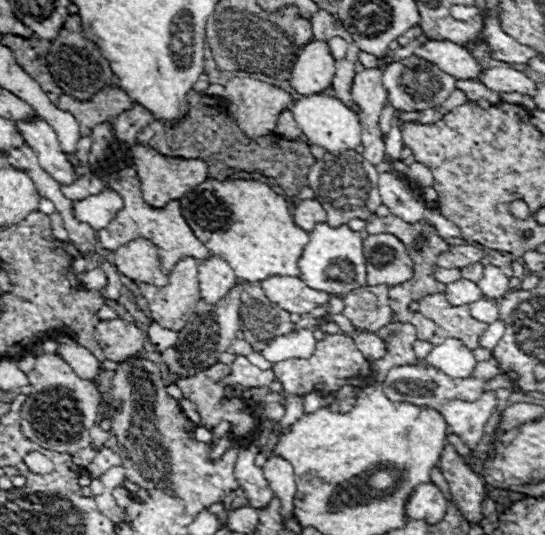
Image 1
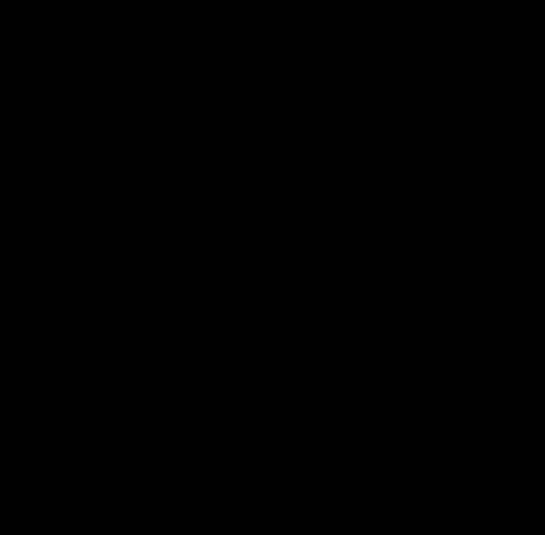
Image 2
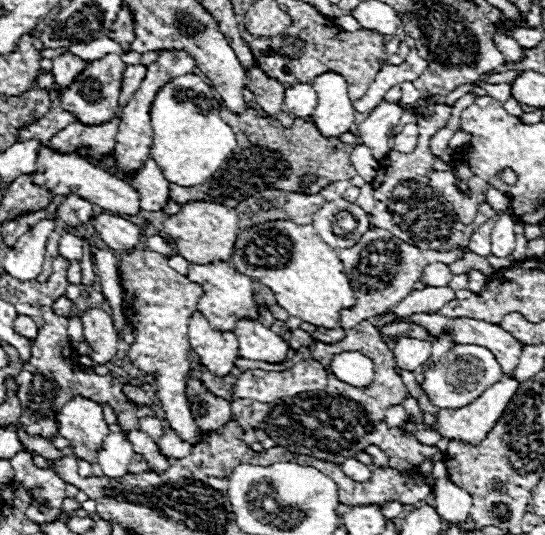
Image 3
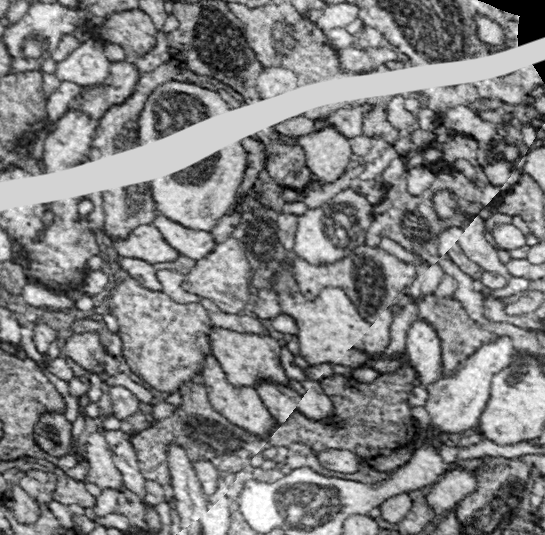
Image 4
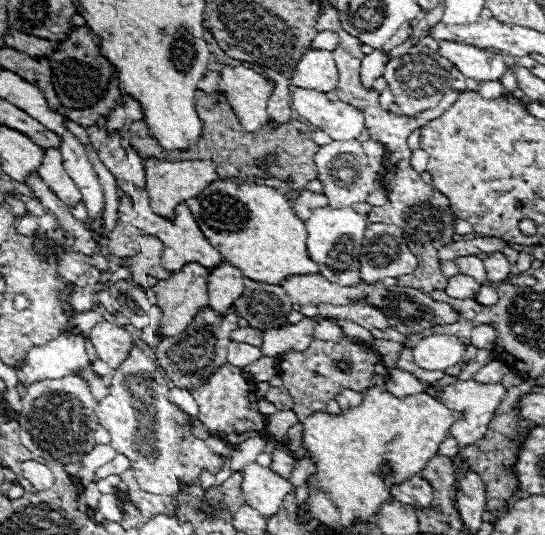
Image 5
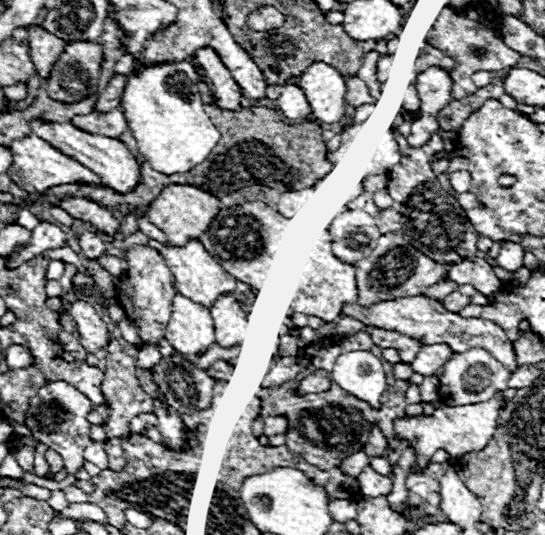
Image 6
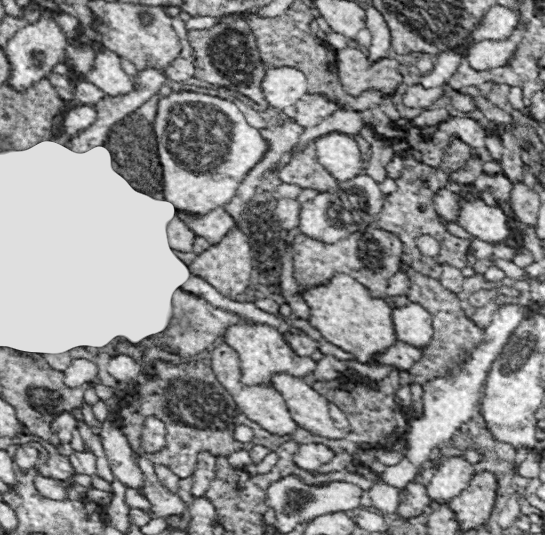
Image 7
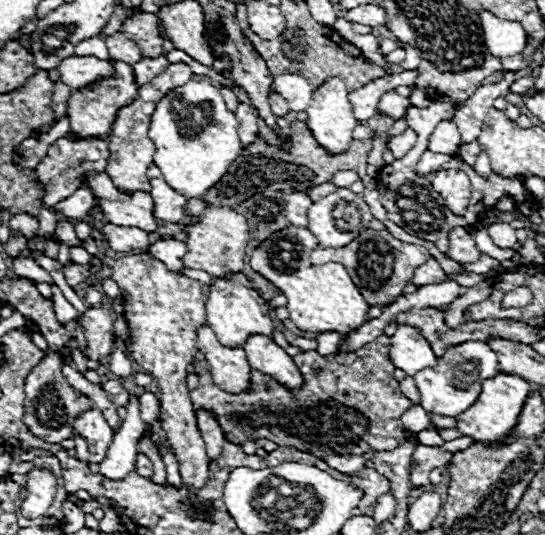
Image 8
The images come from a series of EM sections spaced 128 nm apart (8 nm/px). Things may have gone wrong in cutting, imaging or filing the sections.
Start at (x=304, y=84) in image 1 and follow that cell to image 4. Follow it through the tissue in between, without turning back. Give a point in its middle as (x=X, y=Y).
(x=327, y=152)

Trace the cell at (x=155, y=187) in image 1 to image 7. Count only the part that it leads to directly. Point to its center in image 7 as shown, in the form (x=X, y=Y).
(x=227, y=265)

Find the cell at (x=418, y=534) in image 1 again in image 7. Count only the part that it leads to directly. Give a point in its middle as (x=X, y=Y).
(x=339, y=527)

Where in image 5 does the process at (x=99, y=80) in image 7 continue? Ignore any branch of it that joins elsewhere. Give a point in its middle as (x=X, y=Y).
(x=35, y=47)

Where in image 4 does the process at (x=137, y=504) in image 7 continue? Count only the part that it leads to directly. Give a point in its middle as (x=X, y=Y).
(x=114, y=521)

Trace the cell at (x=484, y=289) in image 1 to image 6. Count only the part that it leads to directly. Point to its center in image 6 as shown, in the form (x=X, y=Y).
(x=511, y=259)

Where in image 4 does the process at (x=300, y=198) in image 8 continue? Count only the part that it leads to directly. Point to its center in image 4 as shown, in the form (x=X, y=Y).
(x=287, y=224)

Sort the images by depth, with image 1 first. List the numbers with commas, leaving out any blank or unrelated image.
1, 5, 6, 3, 8, 4, 7

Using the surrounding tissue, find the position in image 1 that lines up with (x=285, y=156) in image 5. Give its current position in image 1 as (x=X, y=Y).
(x=286, y=164)

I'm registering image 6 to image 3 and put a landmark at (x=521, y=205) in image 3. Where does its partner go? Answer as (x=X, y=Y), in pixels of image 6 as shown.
(x=529, y=208)

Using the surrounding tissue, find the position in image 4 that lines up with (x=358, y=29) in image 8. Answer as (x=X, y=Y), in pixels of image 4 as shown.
(x=347, y=25)

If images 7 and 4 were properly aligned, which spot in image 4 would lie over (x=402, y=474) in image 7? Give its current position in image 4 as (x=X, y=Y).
(x=413, y=476)

